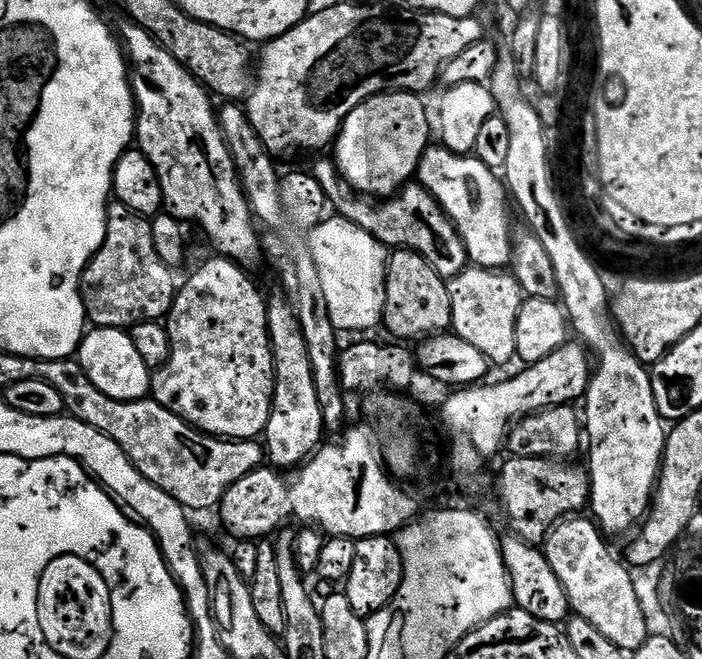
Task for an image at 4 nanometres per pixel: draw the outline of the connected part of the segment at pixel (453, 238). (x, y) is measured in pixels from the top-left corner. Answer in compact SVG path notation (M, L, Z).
M409 182L396 193L385 199L380 208L380 228L378 235L389 250L405 248L417 252L438 274L451 278L469 267L470 261L466 254L466 246L454 226L454 222L443 212L440 204L429 194L423 183Z

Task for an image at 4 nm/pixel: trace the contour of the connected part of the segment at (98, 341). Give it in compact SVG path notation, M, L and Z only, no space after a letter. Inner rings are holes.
M112 327L89 329L80 343L76 359L82 366L83 372L90 378L90 382L107 397L118 401L136 401L145 399L151 393L152 370L146 366L145 359L142 358L138 348L134 346L131 335L125 329Z

